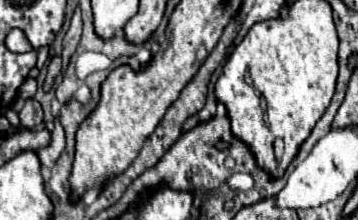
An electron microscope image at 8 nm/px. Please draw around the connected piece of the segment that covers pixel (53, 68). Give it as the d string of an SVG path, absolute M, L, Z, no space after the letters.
M56 56L50 60L50 64L47 66L47 75L44 82L43 89L45 91L50 91L54 85L56 77L61 74L62 70L62 58Z

